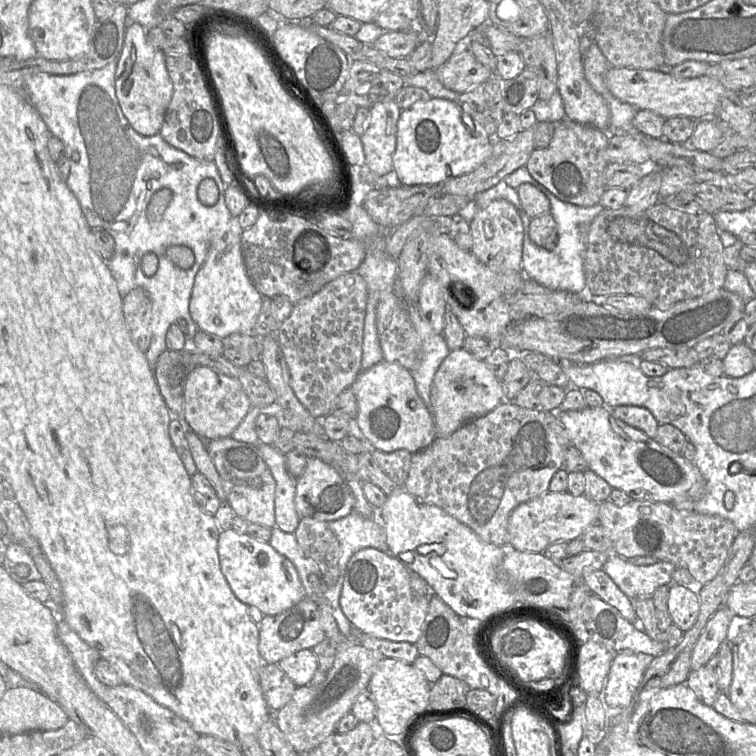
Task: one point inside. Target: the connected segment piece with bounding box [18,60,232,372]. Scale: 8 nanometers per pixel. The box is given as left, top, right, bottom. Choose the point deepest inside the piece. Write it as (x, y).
(114, 171)

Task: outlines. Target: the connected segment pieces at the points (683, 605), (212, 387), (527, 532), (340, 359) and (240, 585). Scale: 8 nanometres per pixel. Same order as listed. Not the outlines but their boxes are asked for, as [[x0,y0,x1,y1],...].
[[668,584,699,632],[184,366,251,440],[508,491,599,553],[276,271,367,420],[218,529,306,615]]

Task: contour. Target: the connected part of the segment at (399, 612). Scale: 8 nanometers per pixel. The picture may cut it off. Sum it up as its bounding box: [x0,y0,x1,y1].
[339,548,429,644]

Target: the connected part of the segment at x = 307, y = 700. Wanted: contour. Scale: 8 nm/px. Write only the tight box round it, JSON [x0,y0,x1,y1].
[270,597,386,754]

